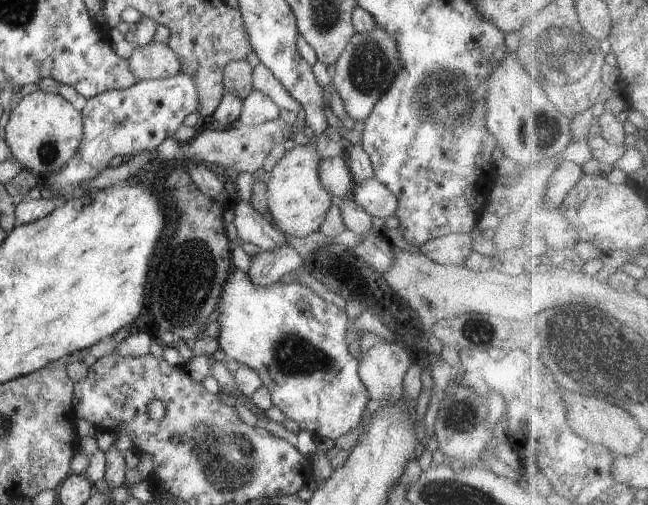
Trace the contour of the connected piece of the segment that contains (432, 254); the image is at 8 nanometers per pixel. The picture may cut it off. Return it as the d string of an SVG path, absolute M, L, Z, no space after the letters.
M470 233L432 238L419 248L422 254L426 254L432 262L440 265L465 265L468 257L474 254Z

